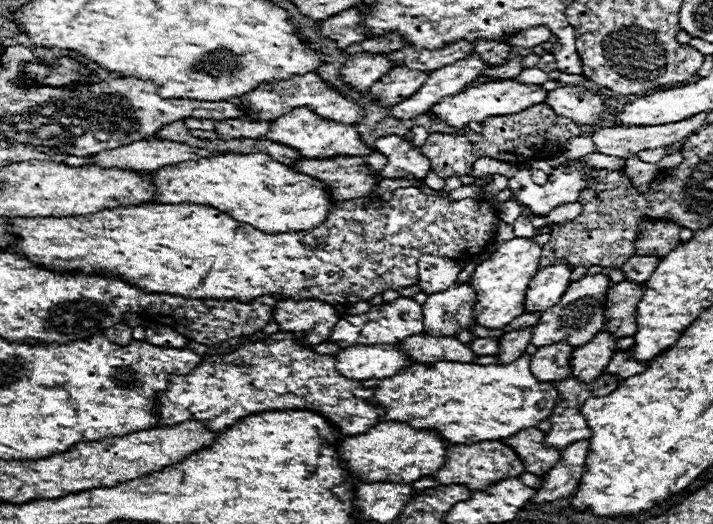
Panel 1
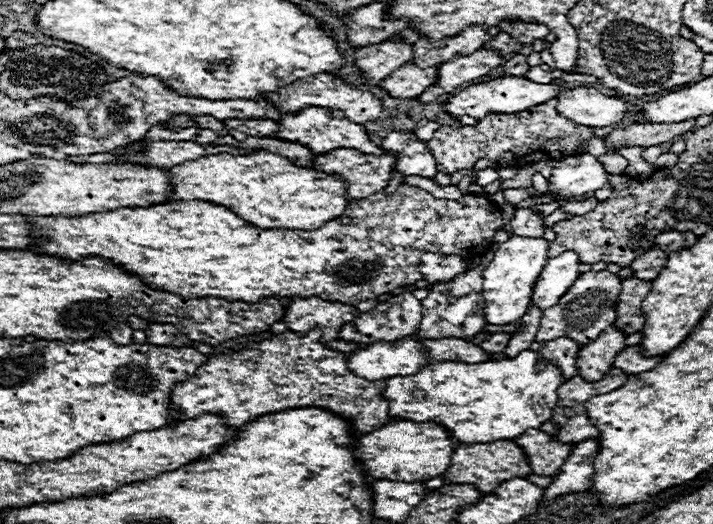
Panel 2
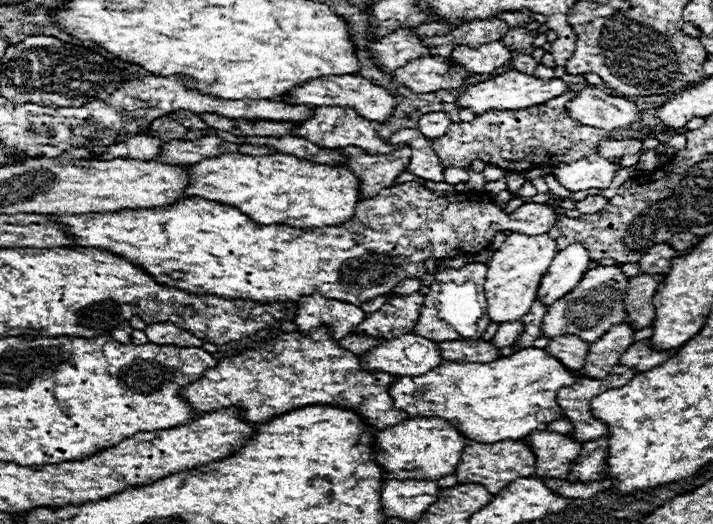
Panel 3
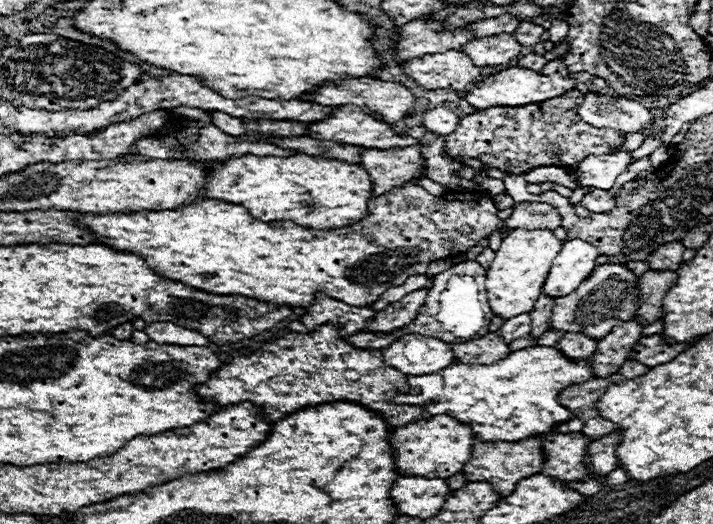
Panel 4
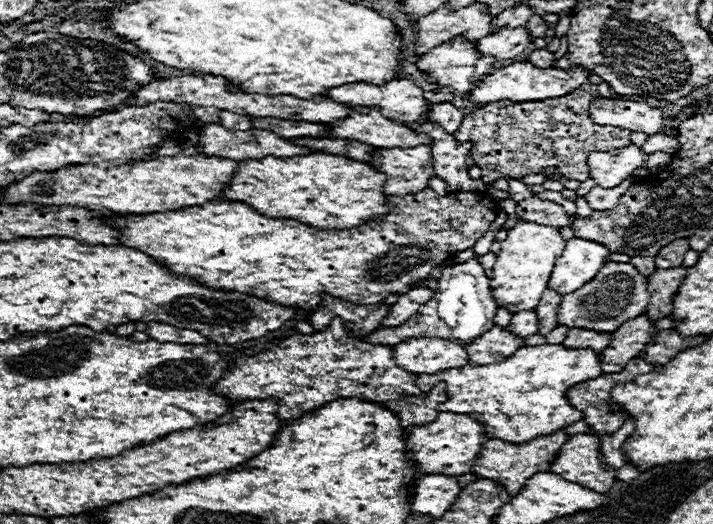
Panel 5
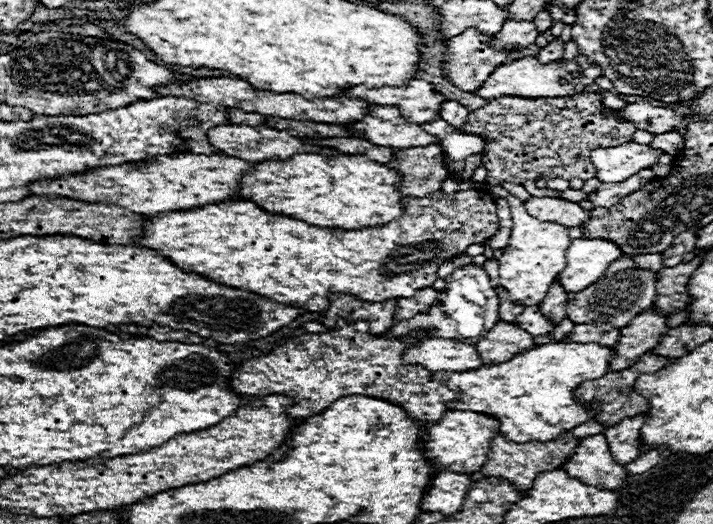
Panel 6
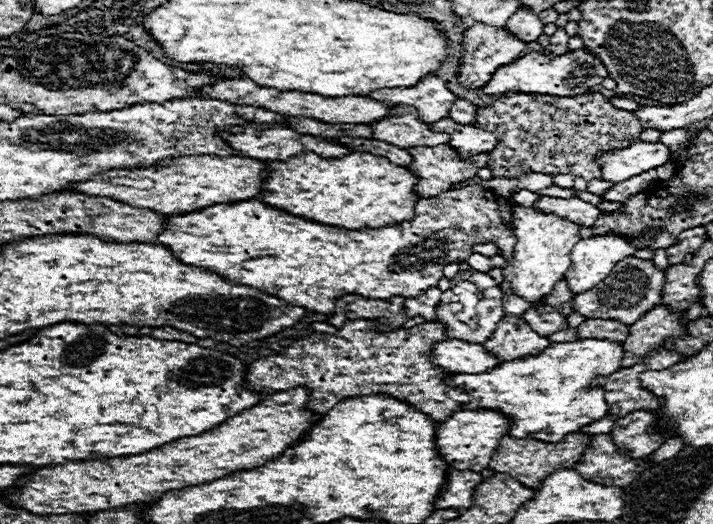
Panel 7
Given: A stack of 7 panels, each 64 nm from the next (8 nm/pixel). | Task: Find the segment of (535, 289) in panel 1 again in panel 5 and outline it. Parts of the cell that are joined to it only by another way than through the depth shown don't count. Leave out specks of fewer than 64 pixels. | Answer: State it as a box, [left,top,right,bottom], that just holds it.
[548,238,610,294]

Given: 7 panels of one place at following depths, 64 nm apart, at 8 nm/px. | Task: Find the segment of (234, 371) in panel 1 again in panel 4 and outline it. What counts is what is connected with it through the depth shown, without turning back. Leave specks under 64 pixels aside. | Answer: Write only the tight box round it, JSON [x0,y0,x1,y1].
[196,326,428,426]

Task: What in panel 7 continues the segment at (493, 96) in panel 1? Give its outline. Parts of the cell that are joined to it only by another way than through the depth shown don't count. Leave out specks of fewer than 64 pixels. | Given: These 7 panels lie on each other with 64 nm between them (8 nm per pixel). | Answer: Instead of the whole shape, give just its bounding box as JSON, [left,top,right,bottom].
[484,48,608,96]

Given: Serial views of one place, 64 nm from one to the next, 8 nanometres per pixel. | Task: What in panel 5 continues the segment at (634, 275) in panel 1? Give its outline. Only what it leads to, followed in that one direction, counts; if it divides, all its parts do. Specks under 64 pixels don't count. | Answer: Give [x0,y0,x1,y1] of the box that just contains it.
[656,238,688,268]

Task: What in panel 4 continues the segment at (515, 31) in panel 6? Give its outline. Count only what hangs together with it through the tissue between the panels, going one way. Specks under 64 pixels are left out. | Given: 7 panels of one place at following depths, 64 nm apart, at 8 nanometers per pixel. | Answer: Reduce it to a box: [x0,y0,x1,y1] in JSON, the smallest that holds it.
[460,34,522,68]

